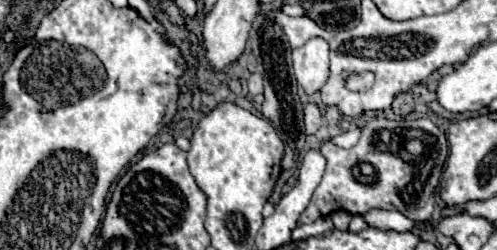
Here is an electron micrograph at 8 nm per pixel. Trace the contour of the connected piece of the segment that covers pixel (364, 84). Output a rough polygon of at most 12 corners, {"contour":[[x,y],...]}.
{"contour":[[374,74],[346,76],[348,90],[370,90]]}

